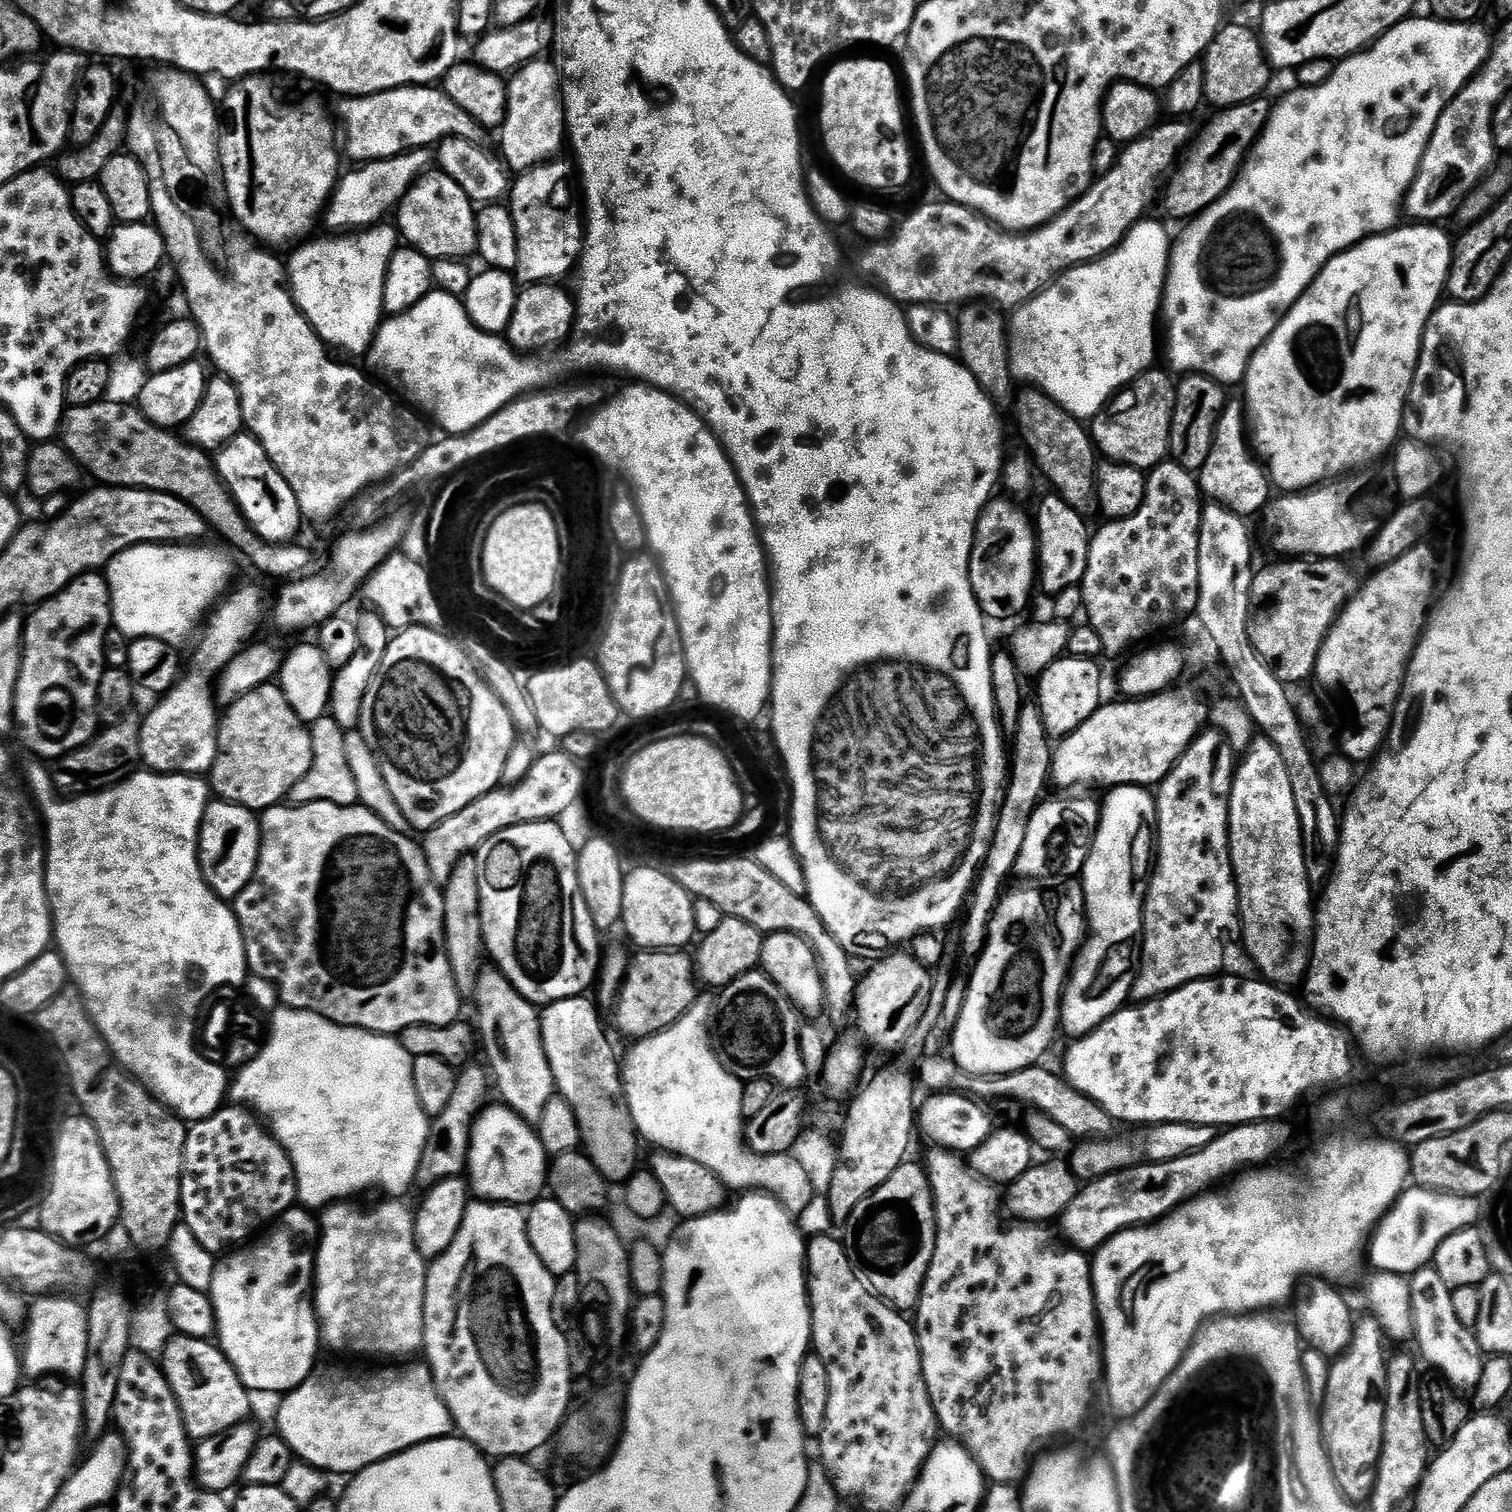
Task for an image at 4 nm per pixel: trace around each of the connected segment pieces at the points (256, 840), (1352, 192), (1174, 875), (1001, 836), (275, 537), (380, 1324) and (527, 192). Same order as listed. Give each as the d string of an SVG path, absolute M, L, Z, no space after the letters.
M209 803L200 824L200 869L221 900L235 901L236 895L254 878L261 843L262 824L257 813L237 804Z
M1409 18L1394 26L1374 41L1363 52L1356 52L1353 56L1345 56L1335 65L1332 77L1325 84L1316 84L1313 88L1300 88L1289 96L1275 101L1267 126L1261 130L1260 136L1248 158L1244 162L1236 181L1218 198L1206 211L1187 221L1188 229L1179 237L1175 237L1172 253L1168 259L1168 277L1164 283L1164 302L1162 305L1162 332L1168 335L1168 364L1173 373L1195 374L1209 376L1217 384L1231 386L1239 385L1243 381L1248 364L1252 356L1272 336L1285 312L1300 299L1300 295L1312 285L1316 275L1323 270L1340 252L1361 244L1370 236L1379 236L1382 232L1390 232L1397 227L1396 220L1402 216L1402 205L1412 191L1416 182L1416 175L1424 163L1424 155L1428 149L1430 138L1438 126L1438 118L1457 94L1468 85L1468 81L1479 72L1482 65L1488 61L1492 52L1493 37L1488 36L1486 29L1480 22L1471 24L1454 24L1439 18L1416 20Z
M1219 730L1201 731L1172 767L1172 772L1160 781L1156 797L1158 825L1158 855L1151 873L1152 885L1146 888L1144 904L1144 935L1142 959L1138 975L1132 983L1131 999L1136 1002L1154 1000L1195 980L1209 979L1221 971L1224 955L1231 940L1242 936L1240 923L1240 891L1230 858L1228 837L1228 803L1234 775L1234 749L1228 737Z
M1026 710L1019 715L1019 728L1013 739L1014 750L1010 760L1008 787L1005 789L1004 801L997 816L995 838L985 860L990 870L1004 870L1009 877L1016 867L1022 846L1025 845L1026 831L1029 830L1030 818L1038 809L1044 788L1049 785L1052 771L1053 747L1044 719L1038 710Z
M235 436L215 453L214 463L221 480L227 484L228 491L236 499L236 505L264 540L286 544L297 539L296 531L302 525L298 498L294 498L294 490L290 490L286 478L282 478L280 471L270 462L266 450L256 441L255 436Z
M388 1198L385 1199L385 1204L380 1204L377 1208L351 1208L351 1203L337 1202L335 1204L328 1205L323 1209L322 1216L324 1216L324 1237L320 1240L320 1252L315 1253L316 1257L316 1270L314 1273L314 1303L316 1306L316 1319L320 1322L320 1331L322 1333L322 1340L325 1345L328 1344L332 1348L337 1348L340 1352L357 1352L360 1356L404 1356L400 1358L408 1358L411 1352L420 1352L424 1346L424 1303L426 1302L426 1278L428 1277L428 1264L425 1261L424 1255L418 1250L416 1245L416 1217L413 1209L407 1208L404 1205L405 1201L400 1198Z
M571 163L568 164L562 165L561 168L541 166L532 168L528 172L521 172L511 185L510 211L518 238L518 262L514 269L514 276L521 280L519 282L521 285L563 281L563 276L571 268L573 271L579 265L580 256L584 253L586 216L582 211L582 188L578 183L577 169Z

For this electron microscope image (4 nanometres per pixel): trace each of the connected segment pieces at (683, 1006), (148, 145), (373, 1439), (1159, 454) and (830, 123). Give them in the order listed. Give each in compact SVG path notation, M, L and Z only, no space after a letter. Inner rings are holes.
M644 950L639 955L637 960L635 957L631 961L618 996L620 1009L616 1016L622 1031L637 1038L647 1038L674 1026L687 1012L697 1007L698 971L693 957L684 950Z
M156 66L153 67L153 72L148 72L140 80L140 85L136 88L136 93L132 96L132 105L126 108L126 148L127 151L135 158L142 167L146 170L148 180L150 181L150 194L156 193L155 180L192 180L201 189L204 188L217 188L219 189L222 184L220 175L220 133L222 131L221 121L218 119L218 104L212 101L210 93L204 89L205 82L203 79L197 78L188 71L181 70L169 66Z
M412 1362L401 1363L404 1364L401 1368L380 1368L377 1372L347 1372L344 1368L317 1371L281 1399L284 1401L276 1416L276 1424L280 1427L278 1435L289 1443L303 1463L328 1474L355 1474L427 1440L441 1440L443 1436L453 1435L452 1415L440 1397L440 1387L436 1385L431 1368L424 1362L408 1363Z
M1149 370L1116 393L1108 406L1091 421L1090 435L1099 455L1118 464L1151 470L1169 459L1172 415L1176 409L1176 384L1167 371Z
M844 60L841 62L841 64L834 65L833 68L830 69L829 72L824 76L824 85L822 85L820 88L820 132L822 135L824 135L824 148L829 152L830 155L832 155L833 162L836 163L837 166L840 167L850 179L857 180L857 182L860 183L864 188L904 188L912 180L912 148L910 145L908 145L907 134L904 133L904 116L906 120L906 108L905 105L904 108L902 105L900 105L900 88L902 92L902 84L901 81L900 84L898 81L896 81L895 70L892 69L891 66L888 65L884 60Z

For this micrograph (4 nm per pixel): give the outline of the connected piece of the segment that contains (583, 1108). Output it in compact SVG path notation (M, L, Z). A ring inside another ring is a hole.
M587 995L555 1000L540 1012L542 1026L542 1042L546 1050L546 1058L550 1062L550 1070L556 1079L559 1095L563 1097L576 1115L581 1130L582 1148L605 1180L623 1185L632 1179L638 1171L636 1163L640 1160L640 1144L642 1137L636 1128L636 1119L628 1108L624 1094L624 1076L622 1064L616 1061L616 1052L604 1033L604 1024L600 1021L600 1012L588 1001Z

